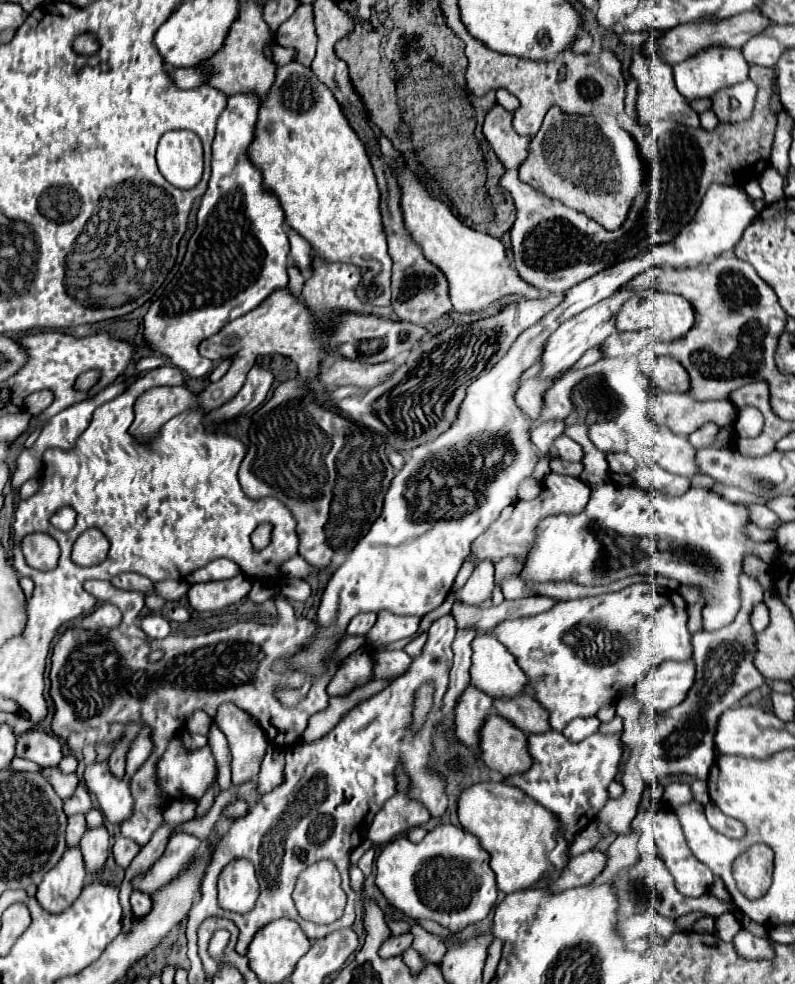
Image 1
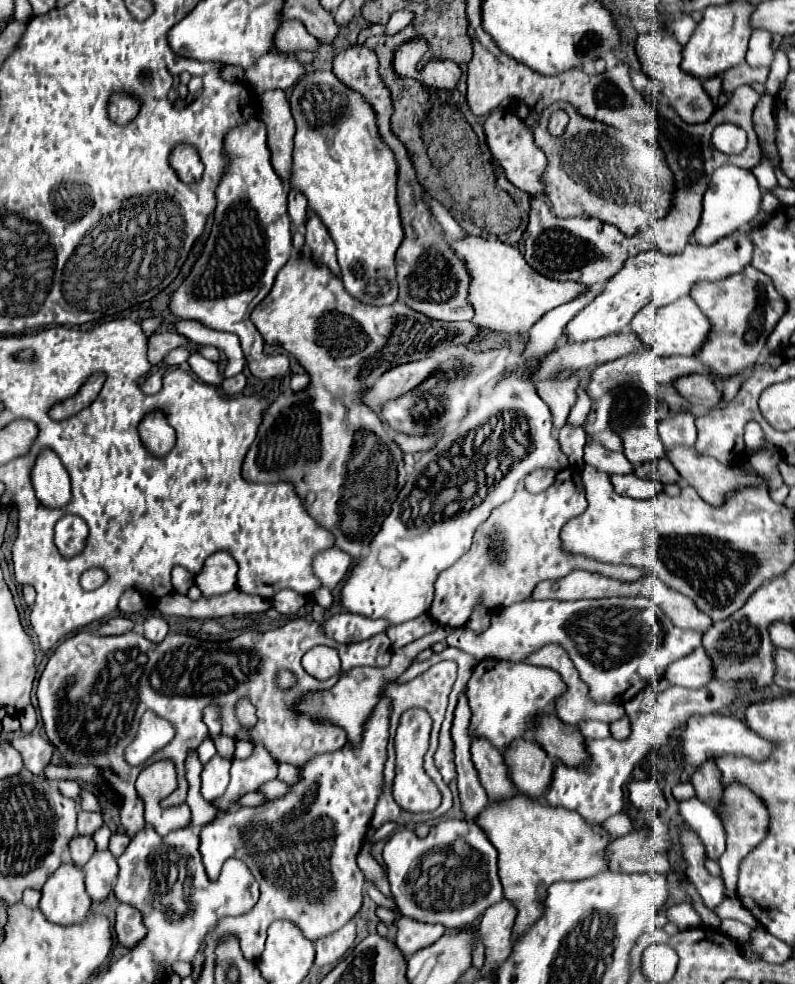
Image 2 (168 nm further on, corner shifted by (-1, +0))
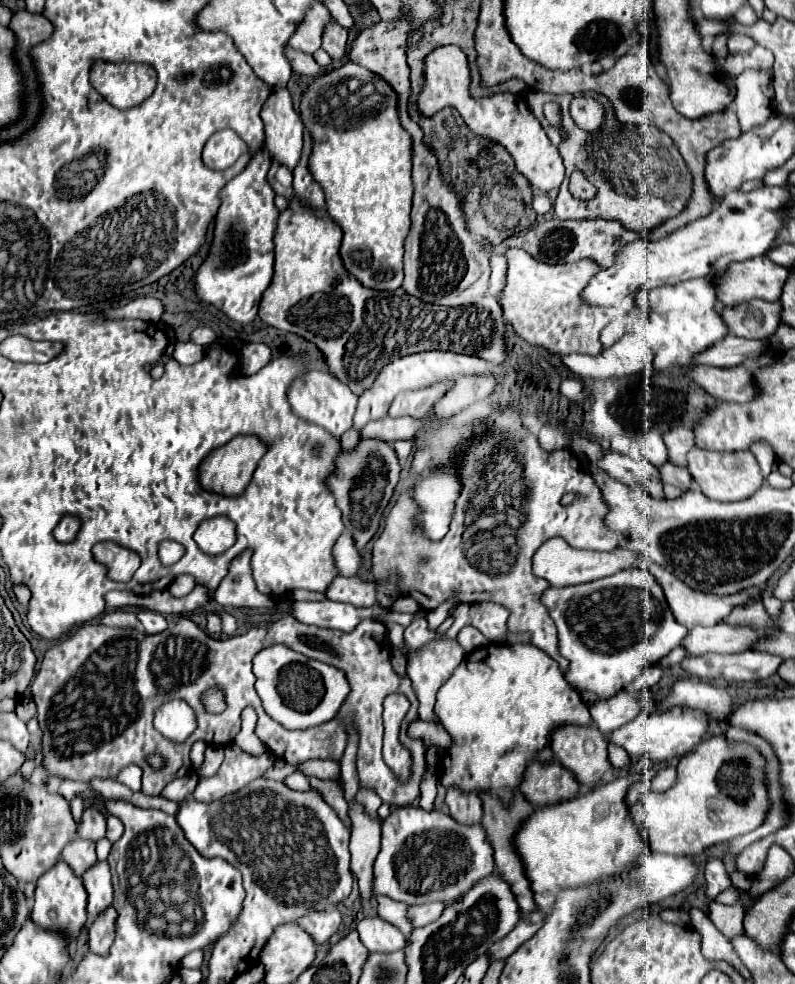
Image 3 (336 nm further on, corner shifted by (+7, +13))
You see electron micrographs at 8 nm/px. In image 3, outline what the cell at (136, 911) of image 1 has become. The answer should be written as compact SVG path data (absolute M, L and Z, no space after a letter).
M111 906L109 912L103 912L101 916L97 916L97 920L89 922L89 950L93 954L99 956L109 954L109 948L115 940L115 918L117 912Z

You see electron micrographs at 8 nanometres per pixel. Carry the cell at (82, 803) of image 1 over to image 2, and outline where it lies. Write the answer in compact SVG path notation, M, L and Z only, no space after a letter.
M79 811L77 815L77 831L79 833L95 833L97 827L103 825L101 813L91 813L91 811Z

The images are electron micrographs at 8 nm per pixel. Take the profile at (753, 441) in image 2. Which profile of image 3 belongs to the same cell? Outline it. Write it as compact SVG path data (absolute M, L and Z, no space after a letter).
M753 444L751 452L755 454L759 466L761 466L761 474L763 478L767 480L767 476L771 474L773 470L773 464L775 464L775 456L773 456L773 450L767 446L767 444Z

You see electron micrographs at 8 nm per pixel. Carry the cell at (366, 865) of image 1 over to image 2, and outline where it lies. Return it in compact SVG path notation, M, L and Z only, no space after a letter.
M372 883L369 884L367 894L377 905L381 905L381 907L389 907L389 909L395 911L395 903L389 901L389 899L387 899L387 897L385 897L385 895L383 895L383 893L381 893Z

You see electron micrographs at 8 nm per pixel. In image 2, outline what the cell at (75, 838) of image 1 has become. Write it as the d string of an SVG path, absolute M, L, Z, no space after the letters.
M77 833L77 835L73 837L73 841L69 843L69 851L71 851L73 863L79 865L79 867L83 867L83 865L89 861L89 857L93 855L93 851L95 851L93 837L91 837L91 835L79 835L79 833Z

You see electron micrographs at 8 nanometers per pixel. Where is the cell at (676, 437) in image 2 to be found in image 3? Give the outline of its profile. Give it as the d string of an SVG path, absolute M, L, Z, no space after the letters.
M671 428L667 434L663 434L663 440L669 450L669 460L681 468L687 466L687 452L695 448L693 432L689 428Z

